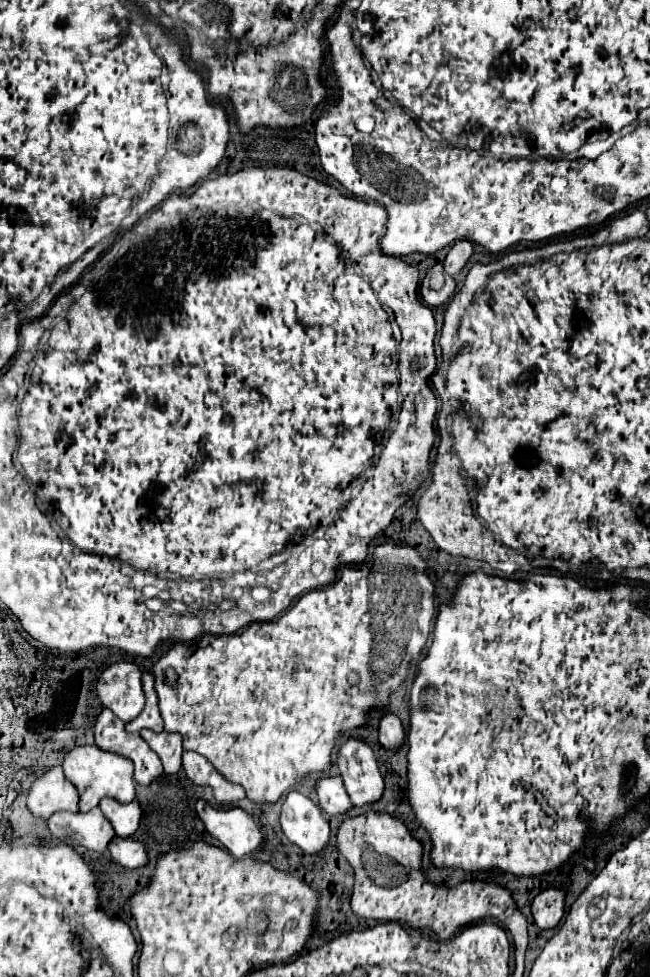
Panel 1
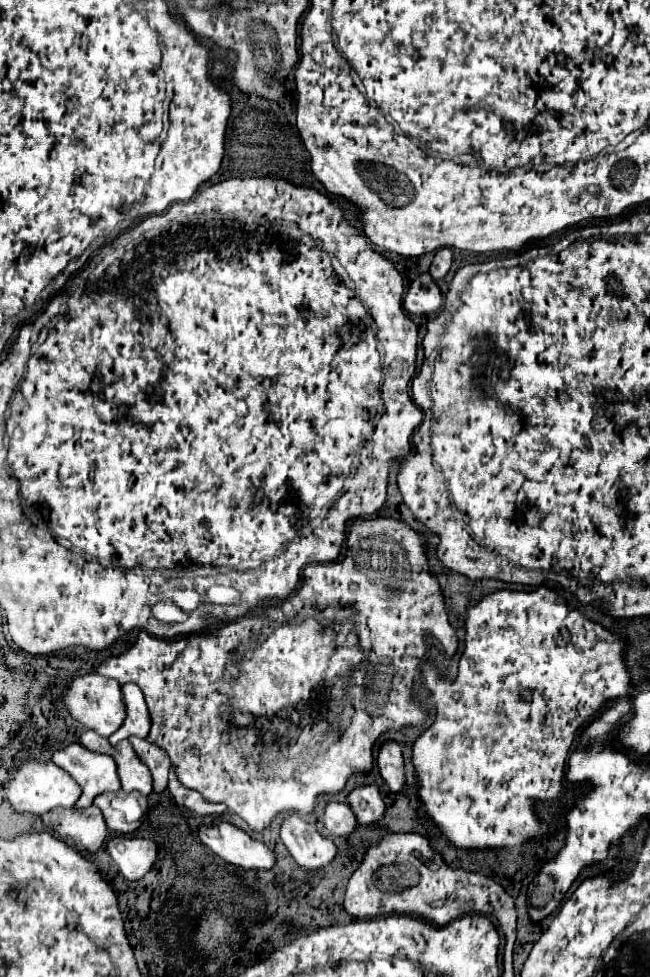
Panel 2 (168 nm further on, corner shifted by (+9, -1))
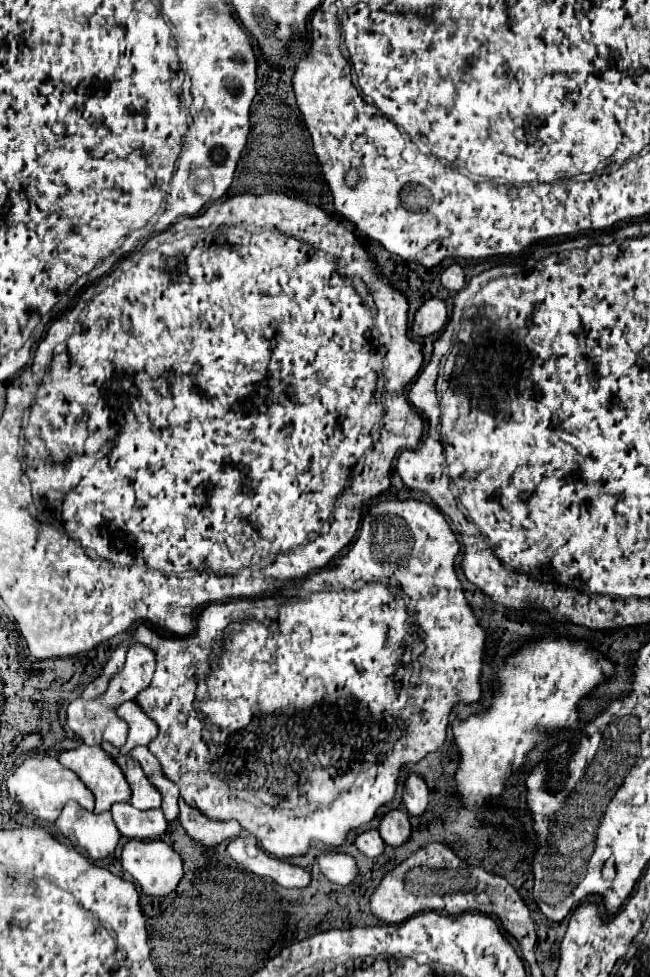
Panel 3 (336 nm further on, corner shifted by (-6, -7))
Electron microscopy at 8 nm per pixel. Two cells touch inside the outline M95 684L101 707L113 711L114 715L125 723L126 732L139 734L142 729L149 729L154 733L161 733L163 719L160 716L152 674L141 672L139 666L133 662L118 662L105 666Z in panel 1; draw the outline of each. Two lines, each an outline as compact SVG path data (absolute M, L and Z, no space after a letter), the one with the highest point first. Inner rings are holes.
M118 662L105 666L95 681L102 708L110 709L122 722L133 721L145 706L141 677L135 663Z
M143 672L141 677L142 689L144 690L145 706L141 709L133 721L125 723L126 732L139 734L142 729L149 729L154 733L161 733L163 730L163 719L160 716L158 698L154 687L154 678L149 672Z

